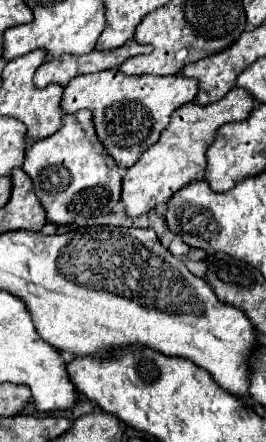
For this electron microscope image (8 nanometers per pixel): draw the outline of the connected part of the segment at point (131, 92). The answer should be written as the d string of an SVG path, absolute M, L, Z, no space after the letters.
M117 68L103 70L97 74L75 76L63 86L61 110L73 114L79 110L91 110L93 126L107 148L109 156L119 168L133 166L139 156L159 140L161 130L169 124L169 116L179 106L193 102L197 94L197 82L181 74L173 76L123 76Z

